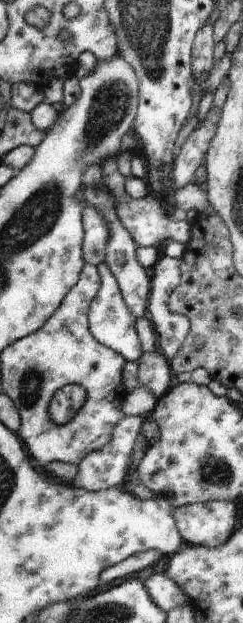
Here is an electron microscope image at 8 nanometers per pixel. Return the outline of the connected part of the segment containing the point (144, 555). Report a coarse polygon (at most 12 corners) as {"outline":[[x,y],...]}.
{"outline":[[147,549],[106,568],[100,584],[133,577],[147,566],[162,565],[159,551]]}

